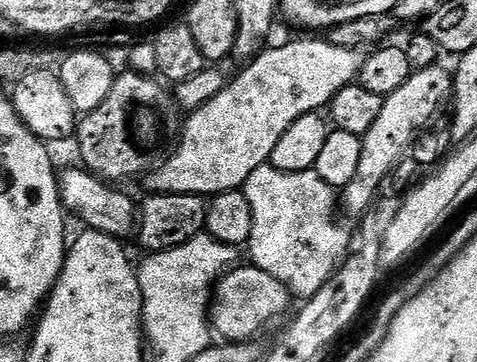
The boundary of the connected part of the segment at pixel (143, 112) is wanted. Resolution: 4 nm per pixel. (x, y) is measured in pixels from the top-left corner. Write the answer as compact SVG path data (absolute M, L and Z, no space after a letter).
M117 74L110 97L79 120L74 136L74 144L80 150L79 162L105 181L147 176L157 166L156 150L167 141L168 135L175 136L178 131L178 104L169 88L147 74L129 74Z

